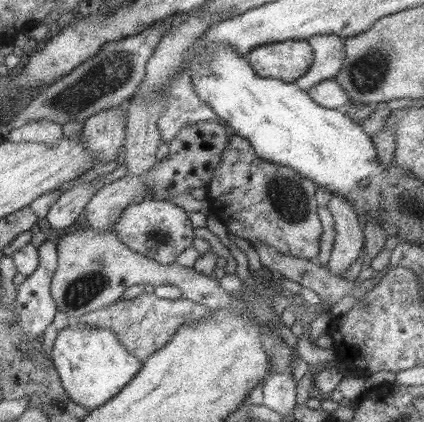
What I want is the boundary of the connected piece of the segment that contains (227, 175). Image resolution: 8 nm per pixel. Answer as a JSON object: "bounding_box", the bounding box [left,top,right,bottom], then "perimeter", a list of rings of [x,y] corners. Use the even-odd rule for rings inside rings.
{"bounding_box":[205,135,322,258],"perimeter":[[[233,135],[220,156],[211,181],[205,187],[209,213],[230,234],[252,243],[261,242],[293,257],[317,258],[322,227],[313,197],[317,186],[311,180],[287,166],[258,158],[247,140]]]}

